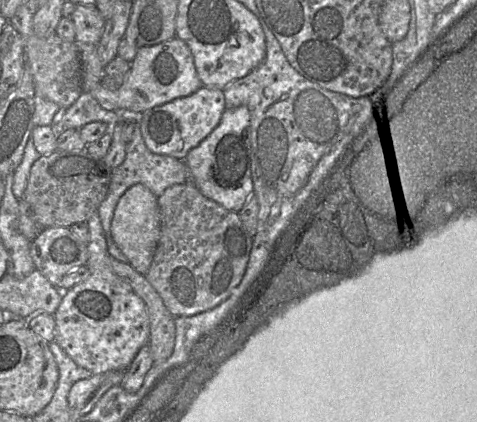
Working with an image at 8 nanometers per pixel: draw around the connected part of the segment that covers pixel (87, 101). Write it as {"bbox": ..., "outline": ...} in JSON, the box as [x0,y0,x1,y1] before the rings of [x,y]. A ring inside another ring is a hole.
{"bbox":[62,92,121,131],"outline":[[[82,92],[78,99],[68,107],[62,116],[64,129],[78,129],[91,122],[103,122],[107,124],[108,131],[111,126],[121,119],[121,112],[107,111],[103,109],[90,93]]]}

